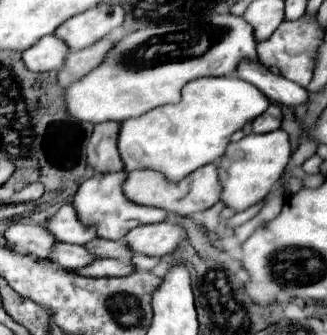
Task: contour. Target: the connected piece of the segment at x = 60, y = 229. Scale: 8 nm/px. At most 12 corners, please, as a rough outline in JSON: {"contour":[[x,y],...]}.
{"contour":[[72,204],[48,220],[62,242],[82,244],[98,238],[94,226],[82,226]]}

